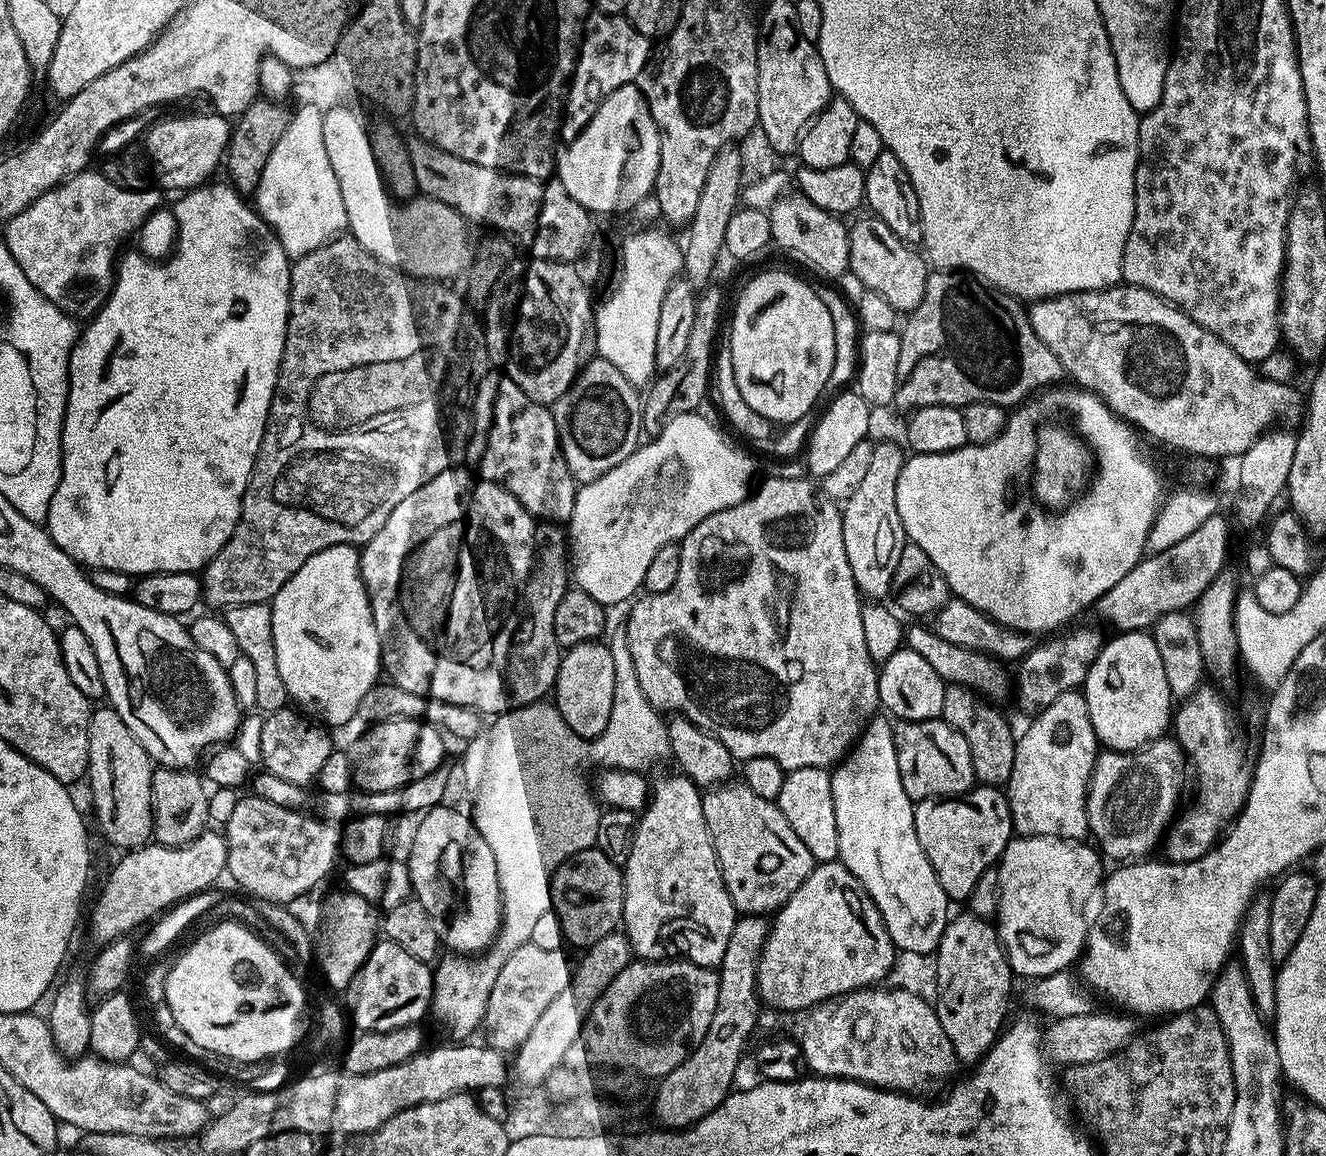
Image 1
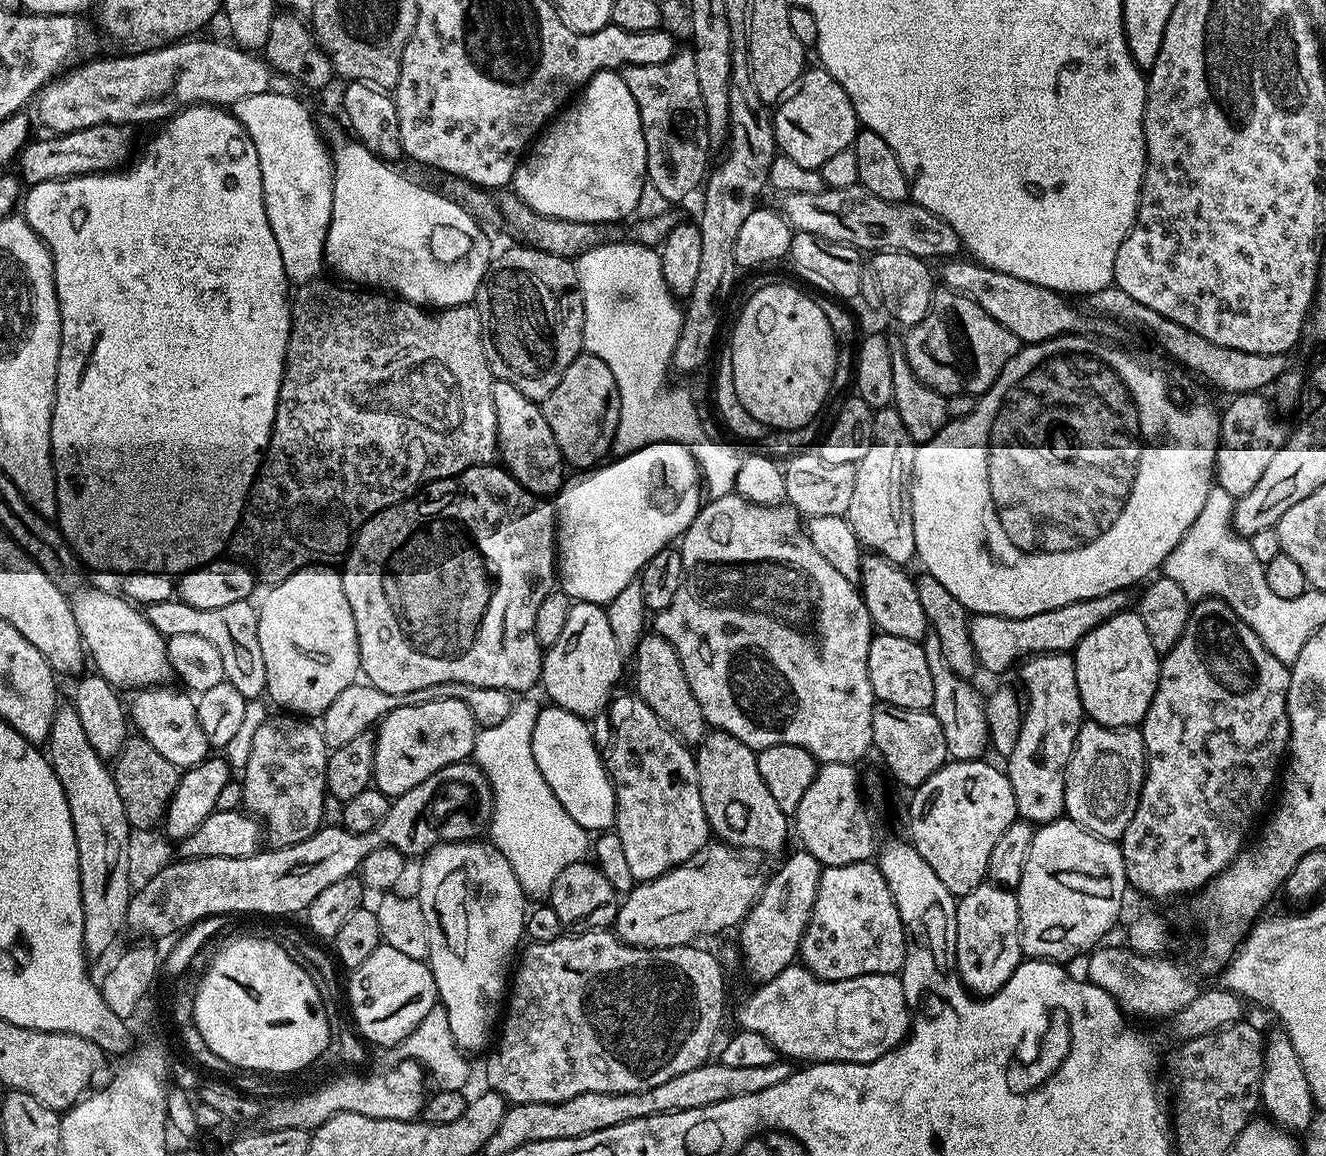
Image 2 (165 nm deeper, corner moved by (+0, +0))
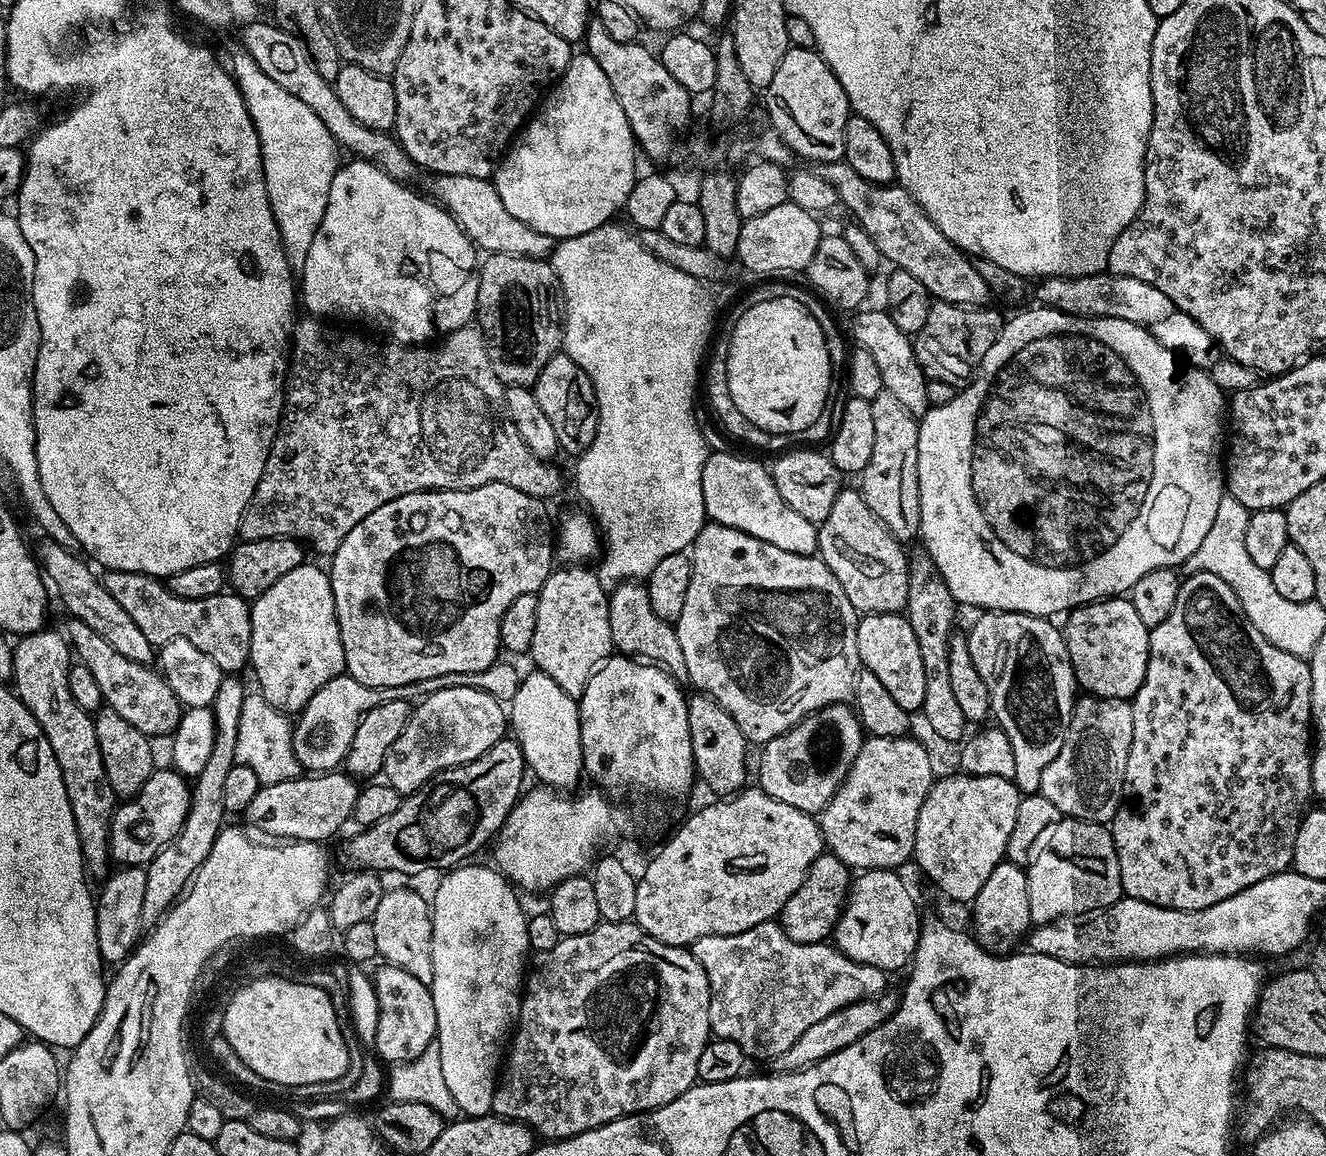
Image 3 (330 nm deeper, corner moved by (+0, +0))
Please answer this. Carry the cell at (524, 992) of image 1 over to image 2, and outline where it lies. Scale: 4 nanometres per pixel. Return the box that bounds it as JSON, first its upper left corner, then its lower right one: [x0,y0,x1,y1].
[484,930,724,1104]

